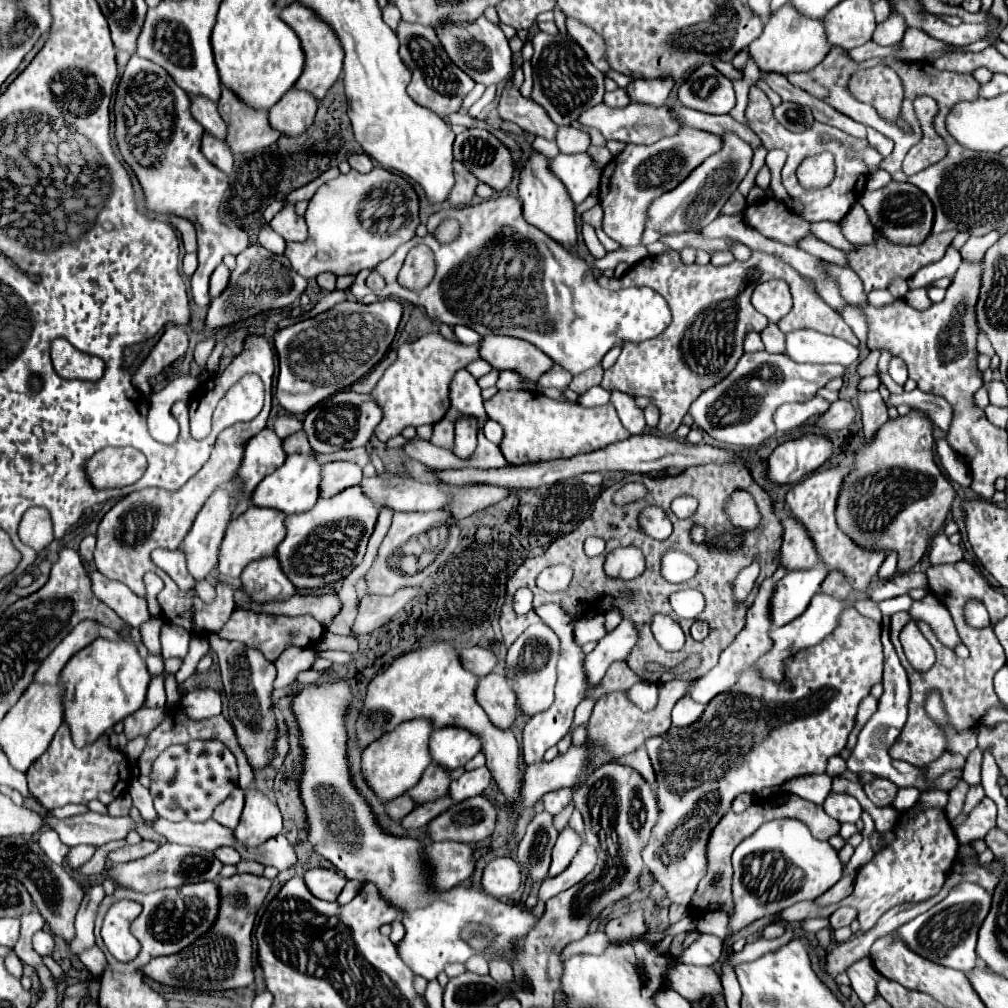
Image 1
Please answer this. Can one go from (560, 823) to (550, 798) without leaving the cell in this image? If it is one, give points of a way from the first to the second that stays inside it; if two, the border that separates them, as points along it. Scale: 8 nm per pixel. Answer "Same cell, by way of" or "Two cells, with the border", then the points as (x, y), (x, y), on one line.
Two cells, with the border (552, 816), (557, 815), (557, 813), (560, 813), (565, 808), (565, 805), (568, 805), (570, 798), (573, 797)

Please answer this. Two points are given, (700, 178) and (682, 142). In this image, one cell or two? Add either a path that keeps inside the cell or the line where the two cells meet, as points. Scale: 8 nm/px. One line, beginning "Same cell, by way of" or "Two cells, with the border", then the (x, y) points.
Two cells, with the border (652, 204), (661, 195), (675, 189), (707, 157), (713, 156), (713, 153), (716, 153), (721, 148), (722, 139), (720, 136)

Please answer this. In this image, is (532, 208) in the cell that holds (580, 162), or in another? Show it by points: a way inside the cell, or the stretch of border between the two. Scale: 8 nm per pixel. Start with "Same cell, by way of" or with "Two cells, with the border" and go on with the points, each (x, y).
Two cells, with the border (550, 160), (550, 170), (565, 185), (566, 192), (569, 192), (576, 206)

